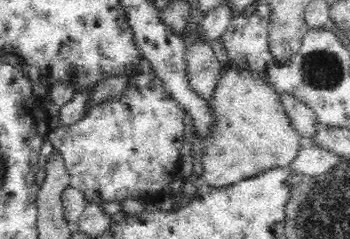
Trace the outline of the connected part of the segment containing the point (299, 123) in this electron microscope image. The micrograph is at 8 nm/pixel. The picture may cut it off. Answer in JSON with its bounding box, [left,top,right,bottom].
[279,94,320,138]

